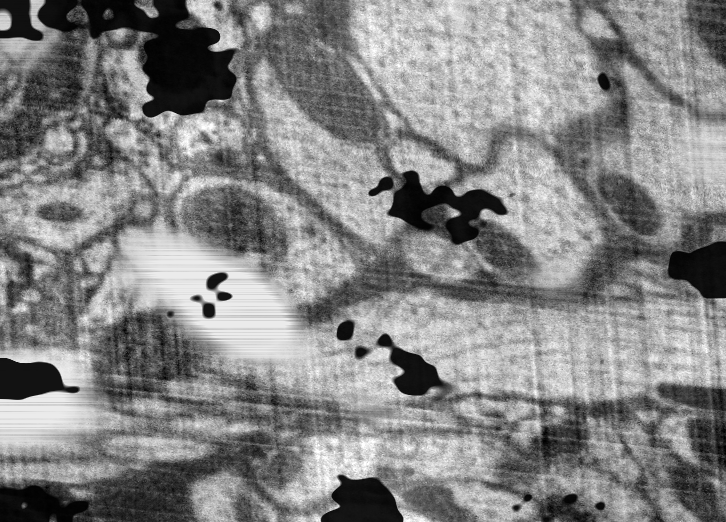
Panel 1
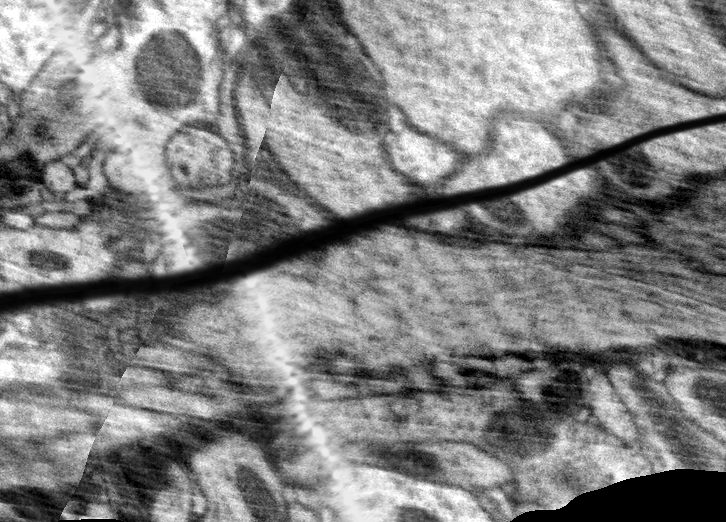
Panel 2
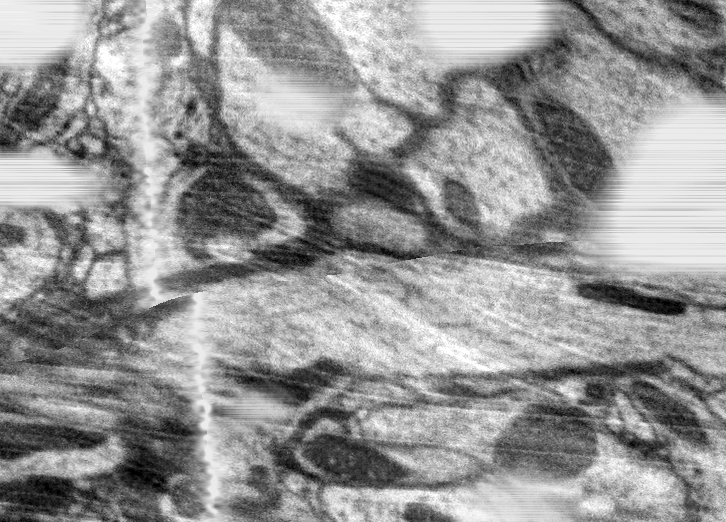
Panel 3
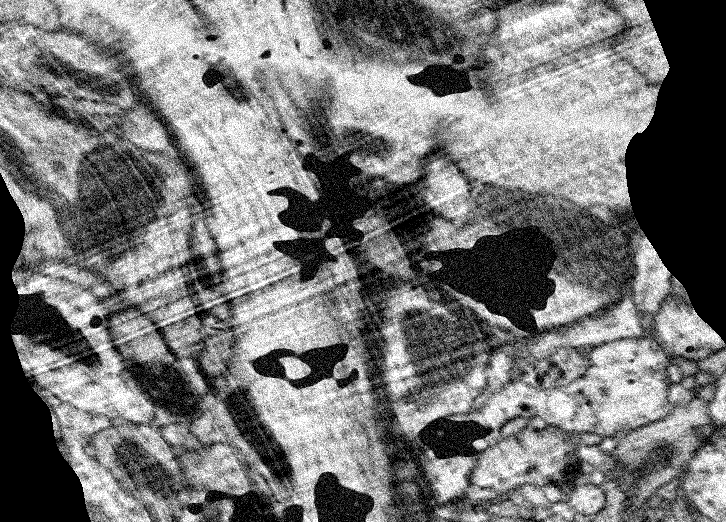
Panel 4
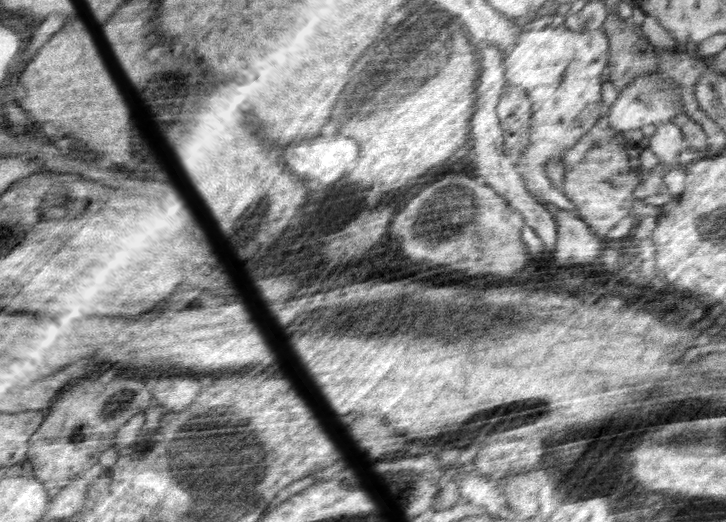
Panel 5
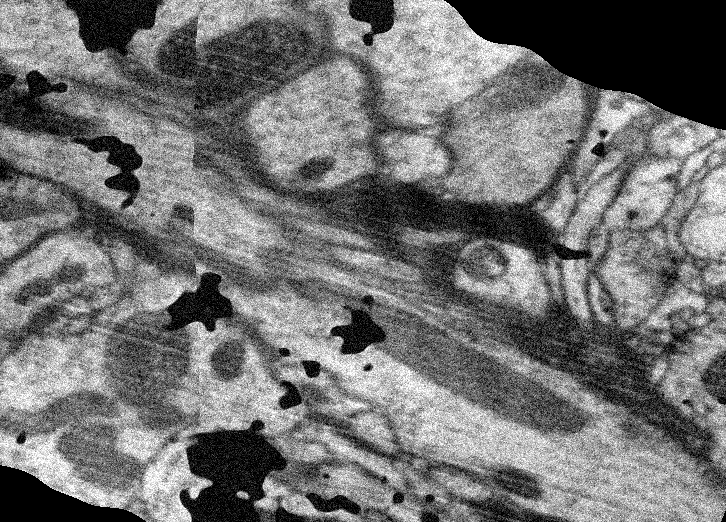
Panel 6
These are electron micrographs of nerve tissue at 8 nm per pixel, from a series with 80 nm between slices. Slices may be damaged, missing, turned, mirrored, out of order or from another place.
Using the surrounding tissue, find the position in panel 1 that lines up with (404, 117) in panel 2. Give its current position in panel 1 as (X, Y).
(397, 122)

